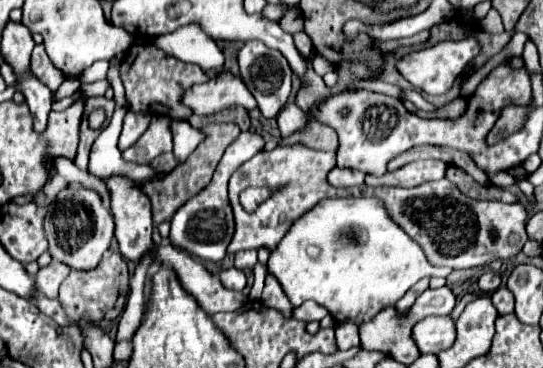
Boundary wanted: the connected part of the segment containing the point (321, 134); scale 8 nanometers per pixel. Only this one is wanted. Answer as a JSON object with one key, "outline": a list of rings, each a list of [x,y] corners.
{"outline":[[[309,118],[309,126],[303,132],[281,140],[281,144],[305,144],[309,148],[335,152],[337,150],[337,132],[325,124],[319,124],[313,118]]]}

